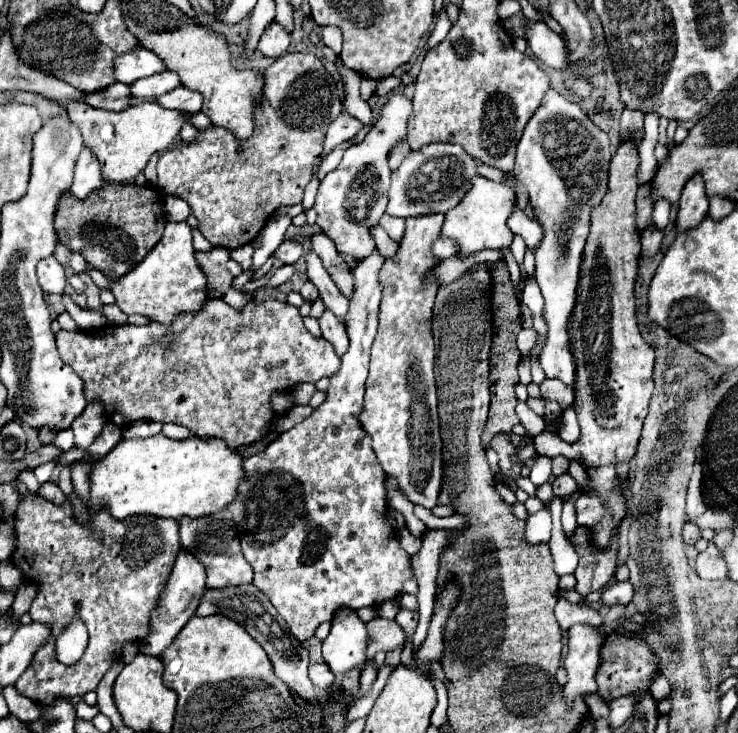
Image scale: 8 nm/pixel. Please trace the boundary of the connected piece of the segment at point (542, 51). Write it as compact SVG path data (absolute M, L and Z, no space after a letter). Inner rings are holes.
M525 20L523 30L525 30L525 40L527 40L531 52L543 64L547 64L555 70L567 68L565 42L559 34L555 34L545 22L539 22L539 20Z

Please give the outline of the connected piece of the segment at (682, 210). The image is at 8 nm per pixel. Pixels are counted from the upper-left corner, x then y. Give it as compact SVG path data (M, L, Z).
M693 176L693 180L689 180L683 188L677 212L677 232L687 232L697 228L701 220L707 216L707 208L709 208L709 198L705 194L703 180L701 176Z

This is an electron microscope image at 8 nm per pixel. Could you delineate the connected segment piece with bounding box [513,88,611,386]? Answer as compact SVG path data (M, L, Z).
M551 88L539 112L525 126L517 146L513 176L527 186L533 214L543 228L543 240L535 250L535 260L537 284L545 298L549 336L539 362L547 378L557 378L567 386L575 382L575 364L567 346L567 322L575 304L579 264L589 234L591 210L607 194L609 162L611 150L607 132L597 128L575 102L569 102Z

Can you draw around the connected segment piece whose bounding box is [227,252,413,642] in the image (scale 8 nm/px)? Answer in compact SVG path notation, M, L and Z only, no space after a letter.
M373 252L373 256L359 260L353 270L355 288L345 314L351 346L341 356L341 368L331 376L325 402L315 408L313 414L301 424L273 440L265 452L259 452L243 462L245 480L239 486L237 498L227 506L237 526L243 556L255 572L253 586L271 600L299 642L313 638L317 626L321 622L329 622L337 608L377 608L377 604L397 598L401 594L403 582L413 578L411 560L395 540L395 528L387 524L385 518L387 474L383 472L371 448L369 434L365 434L359 424L369 354L379 324L377 314L381 302L381 284L377 276L383 262L385 258L379 252Z

